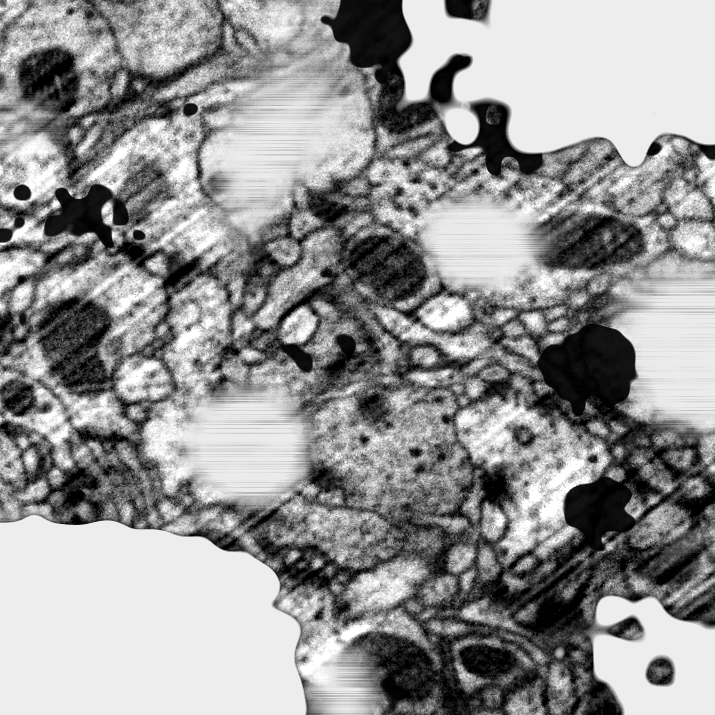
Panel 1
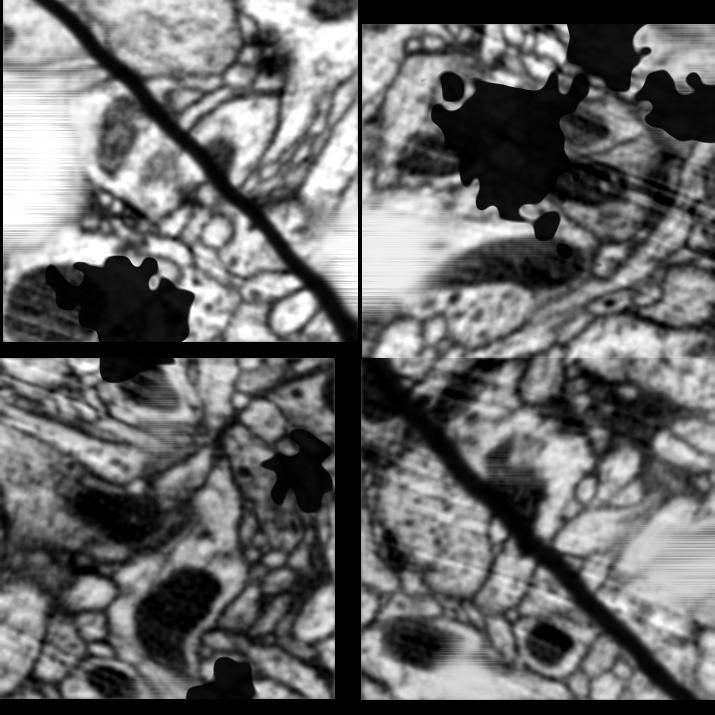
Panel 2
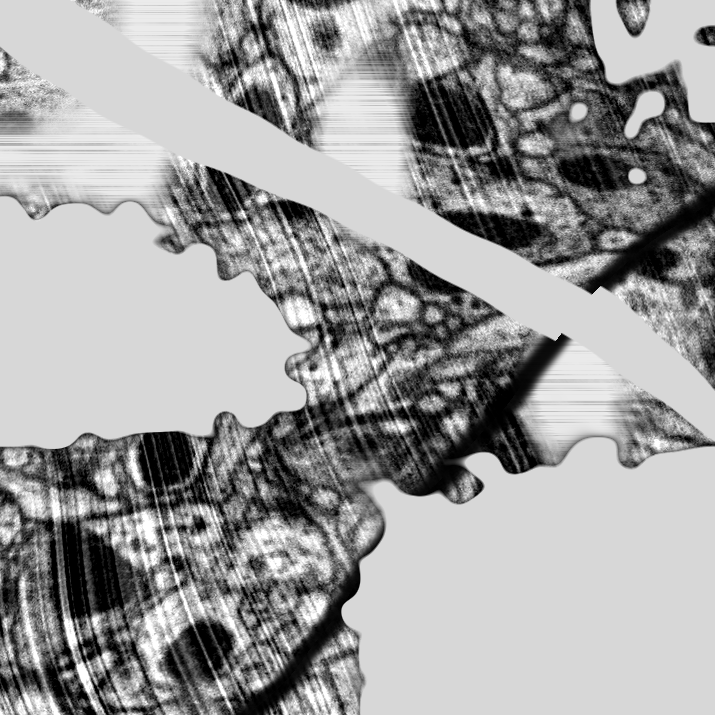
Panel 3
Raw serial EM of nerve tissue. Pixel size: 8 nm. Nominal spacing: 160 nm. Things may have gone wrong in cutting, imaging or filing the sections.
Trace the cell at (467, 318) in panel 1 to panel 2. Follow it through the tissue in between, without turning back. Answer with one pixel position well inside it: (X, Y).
(399, 345)

